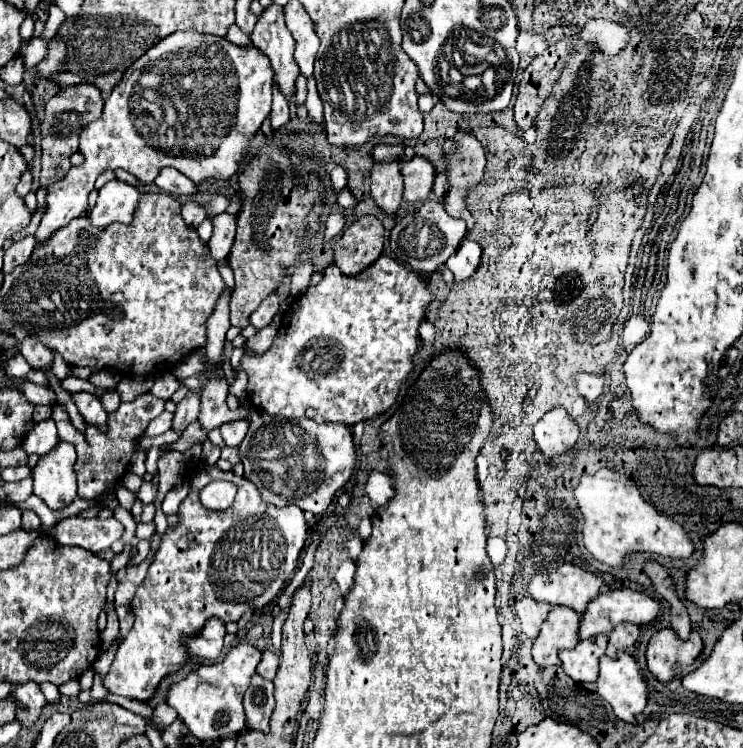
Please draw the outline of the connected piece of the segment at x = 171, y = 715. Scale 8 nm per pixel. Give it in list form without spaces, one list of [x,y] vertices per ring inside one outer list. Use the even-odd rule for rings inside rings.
[[[160,702],[156,708],[154,708],[154,712],[152,712],[152,718],[154,718],[154,724],[156,724],[156,728],[162,732],[164,728],[168,728],[174,720],[176,720],[176,710],[174,708],[170,708],[166,702]]]

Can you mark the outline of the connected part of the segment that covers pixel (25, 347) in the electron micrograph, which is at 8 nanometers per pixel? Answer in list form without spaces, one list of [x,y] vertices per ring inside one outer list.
[[[26,338],[22,342],[18,342],[20,354],[28,360],[28,364],[32,368],[48,368],[48,364],[54,362],[54,354],[50,348],[46,348],[40,340],[36,338]]]

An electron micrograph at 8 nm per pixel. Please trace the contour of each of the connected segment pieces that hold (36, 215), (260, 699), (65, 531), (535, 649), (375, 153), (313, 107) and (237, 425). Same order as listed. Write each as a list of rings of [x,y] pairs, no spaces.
[[[46,207],[37,209],[32,215],[30,224],[26,228],[23,228],[20,232],[16,233],[12,237],[13,241],[17,242],[18,240],[24,238],[24,236],[34,235],[45,211]]]
[[[254,674],[244,694],[244,710],[250,730],[268,732],[270,714],[274,710],[274,684],[260,674]]]
[[[64,518],[54,528],[54,538],[64,546],[80,546],[90,552],[102,552],[110,548],[120,536],[124,528],[118,520],[98,520],[98,518]]]
[[[552,606],[532,646],[532,658],[538,666],[560,664],[558,652],[578,644],[578,622],[580,614],[576,614],[572,608]]]
[[[376,144],[372,148],[372,158],[390,160],[390,158],[400,158],[402,152],[404,152],[404,146],[400,146],[400,144]]]
[[[314,76],[308,78],[308,94],[306,94],[306,108],[308,108],[308,116],[314,120],[314,122],[322,122],[322,100],[318,96],[318,90],[316,90],[316,80]]]
[[[232,420],[232,422],[220,426],[220,434],[222,434],[226,446],[238,446],[242,442],[242,438],[246,436],[246,430],[248,430],[248,420]]]

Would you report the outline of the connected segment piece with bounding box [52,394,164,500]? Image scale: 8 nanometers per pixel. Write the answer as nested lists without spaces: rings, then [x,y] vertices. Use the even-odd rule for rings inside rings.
[[[140,394],[136,400],[122,402],[116,412],[108,414],[108,432],[102,432],[96,424],[90,424],[90,422],[86,422],[88,432],[76,432],[76,428],[72,428],[72,424],[68,424],[68,412],[64,412],[64,408],[60,408],[60,404],[56,404],[52,408],[52,418],[56,420],[60,438],[66,442],[72,442],[78,452],[74,470],[78,474],[78,496],[80,498],[96,500],[110,486],[114,486],[114,484],[118,484],[118,480],[122,480],[132,456],[136,454],[138,438],[144,434],[150,420],[154,420],[162,410],[164,410],[164,400],[160,400],[152,394]]]

